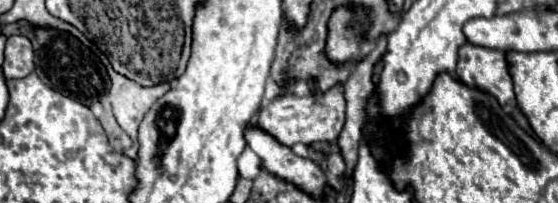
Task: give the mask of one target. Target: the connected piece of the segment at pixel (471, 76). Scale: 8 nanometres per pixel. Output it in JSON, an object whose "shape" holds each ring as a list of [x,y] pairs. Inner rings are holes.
{"shape":[[[466,43],[460,49],[456,77],[470,87],[488,91],[500,101],[500,105],[516,105],[512,75],[504,51]]]}

